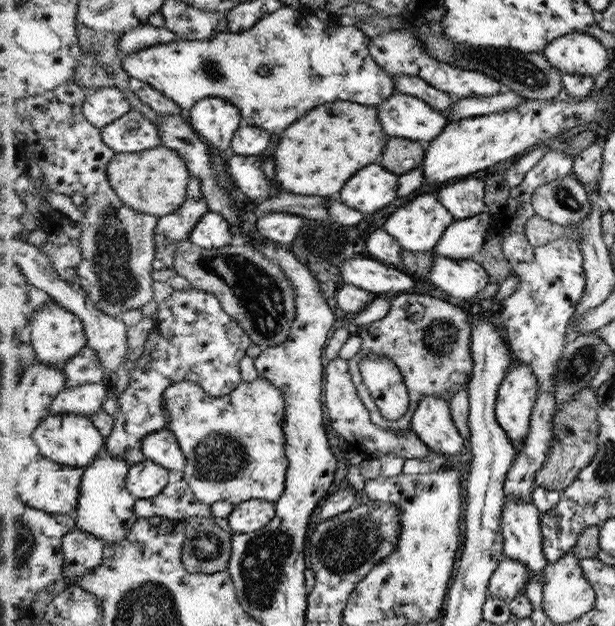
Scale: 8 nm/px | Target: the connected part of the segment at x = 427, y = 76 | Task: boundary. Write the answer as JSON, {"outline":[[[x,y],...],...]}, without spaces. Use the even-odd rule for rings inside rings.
{"outline":[[[412,25],[411,29],[397,29],[380,34],[370,39],[370,52],[376,59],[376,63],[388,72],[388,75],[410,74],[426,80],[434,88],[445,91],[452,97],[492,97],[500,93],[500,82],[494,78],[484,75],[479,71],[452,66],[448,63],[436,60],[434,56],[422,50],[420,38],[418,38],[417,27]]]}

